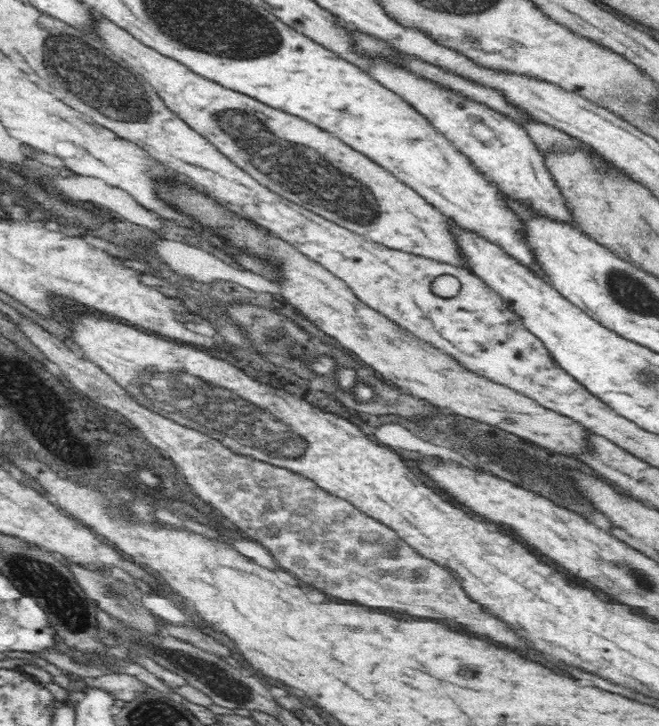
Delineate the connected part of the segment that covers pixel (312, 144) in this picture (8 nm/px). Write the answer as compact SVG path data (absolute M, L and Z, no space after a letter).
M90 10L90 15L92 16L89 30L104 43L104 46L120 58L125 67L137 72L148 85L153 86L154 92L166 102L166 106L191 129L213 143L222 154L238 168L245 170L254 180L305 209L322 215L330 222L335 222L359 235L368 236L375 244L418 254L424 258L437 259L438 262L452 263L466 269L468 263L464 262L464 257L460 255L460 245L456 243L456 235L448 227L447 216L377 162L350 148L345 142L340 142L336 135L332 136L330 132L324 132L302 118L296 118L282 110L274 110L254 98L246 98L246 94L236 94L212 80L202 78L202 75L196 74L177 59L168 58L142 44L121 26L94 10Z

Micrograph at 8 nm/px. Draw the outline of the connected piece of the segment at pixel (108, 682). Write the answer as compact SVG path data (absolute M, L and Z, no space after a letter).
M113 672L112 674L102 674L98 678L87 679L86 686L98 687L98 689L112 693L114 699L119 703L122 700L130 702L135 698L137 692L147 685L136 676Z

